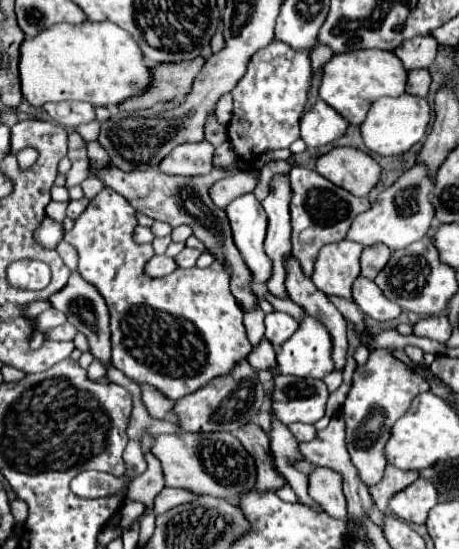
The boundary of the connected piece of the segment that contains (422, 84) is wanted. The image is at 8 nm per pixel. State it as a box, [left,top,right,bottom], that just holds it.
[406,69,430,97]

